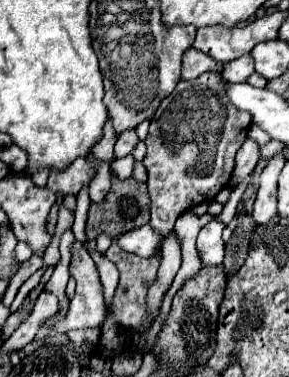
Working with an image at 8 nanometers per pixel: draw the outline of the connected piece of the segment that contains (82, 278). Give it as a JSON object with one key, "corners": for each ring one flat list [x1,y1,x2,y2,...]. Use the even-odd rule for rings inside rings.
{"corners":[[78,241,72,247,70,275,76,277,76,297,70,301,68,315,64,319,50,317,44,325,62,333,72,329,102,327,106,317,106,303,100,277,86,247,82,247,82,243]]}

